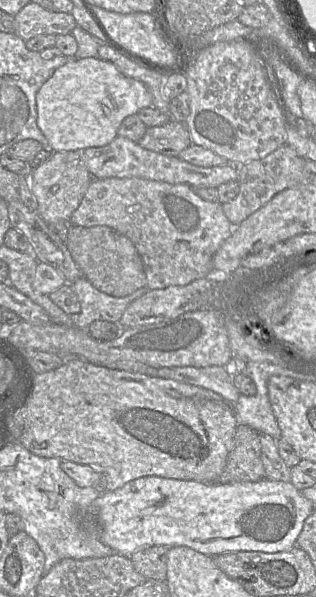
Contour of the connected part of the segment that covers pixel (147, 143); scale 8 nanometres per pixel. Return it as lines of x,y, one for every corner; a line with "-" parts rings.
171,120
165,125
147,128
137,143
147,150
178,157
192,141
186,123

